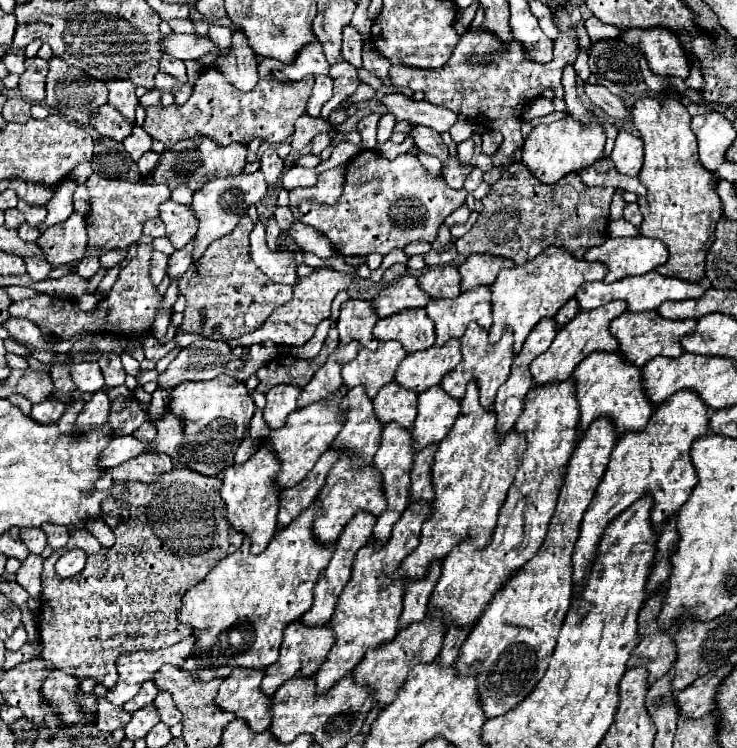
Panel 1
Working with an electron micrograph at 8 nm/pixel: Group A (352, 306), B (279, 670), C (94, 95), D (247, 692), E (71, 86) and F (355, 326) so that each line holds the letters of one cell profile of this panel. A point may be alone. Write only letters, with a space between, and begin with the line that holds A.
A F
B
C E
D

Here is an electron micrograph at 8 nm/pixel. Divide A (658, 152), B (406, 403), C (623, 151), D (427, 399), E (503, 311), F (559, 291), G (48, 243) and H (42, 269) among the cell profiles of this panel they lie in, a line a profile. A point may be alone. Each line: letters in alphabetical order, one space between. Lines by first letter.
A
B
C
D
E F
G
H

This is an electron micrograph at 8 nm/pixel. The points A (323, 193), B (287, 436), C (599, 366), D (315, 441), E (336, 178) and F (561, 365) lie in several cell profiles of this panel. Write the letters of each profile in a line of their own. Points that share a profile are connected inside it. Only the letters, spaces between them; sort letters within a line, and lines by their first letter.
A E
B D
C
F

